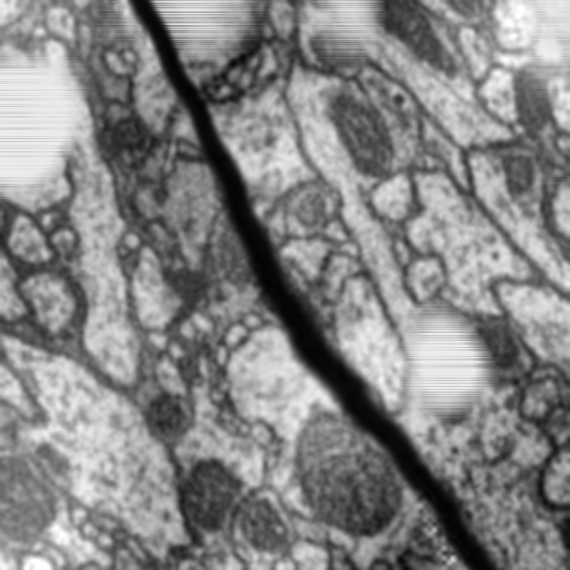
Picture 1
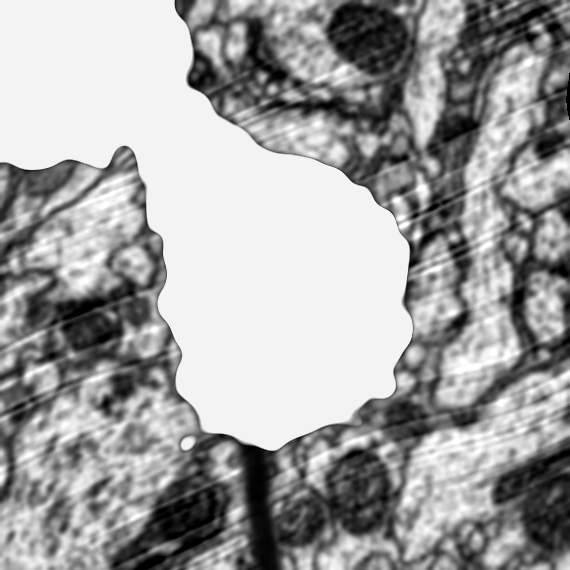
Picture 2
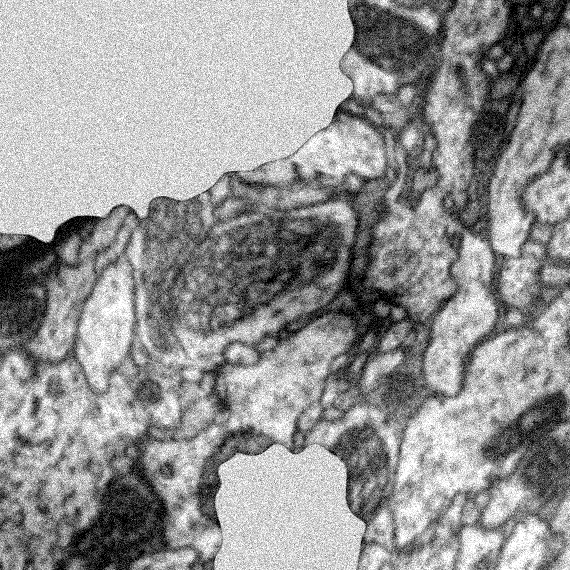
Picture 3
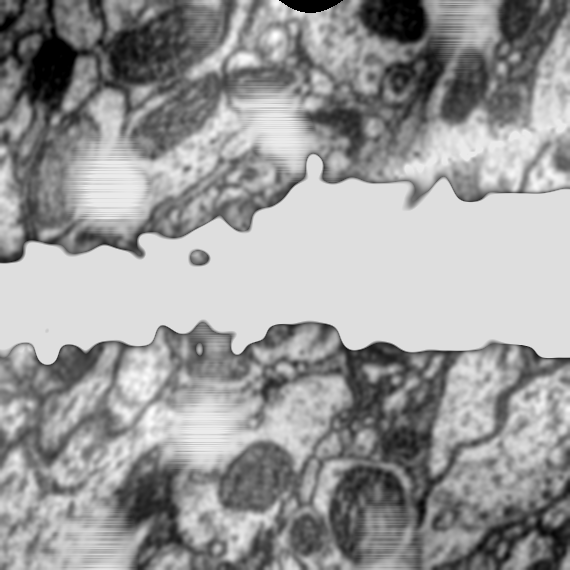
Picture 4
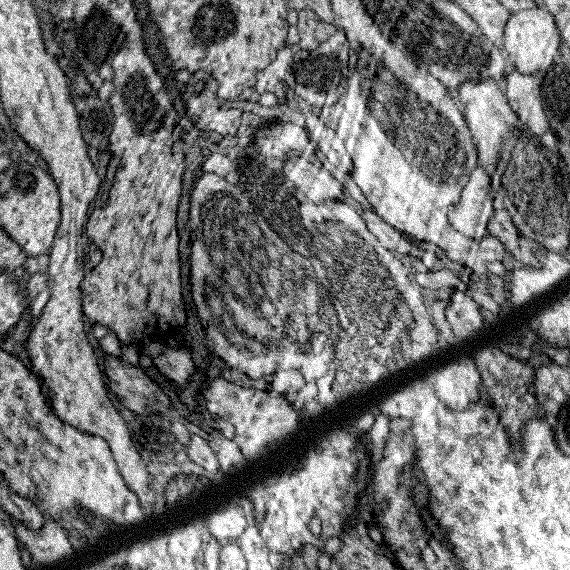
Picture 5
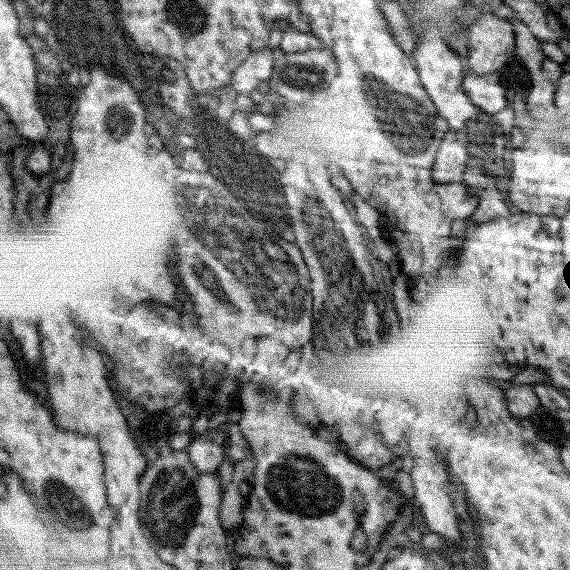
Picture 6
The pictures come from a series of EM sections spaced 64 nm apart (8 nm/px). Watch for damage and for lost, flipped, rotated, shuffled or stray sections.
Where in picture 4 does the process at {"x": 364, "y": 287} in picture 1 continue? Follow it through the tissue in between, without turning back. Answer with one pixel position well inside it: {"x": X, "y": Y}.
{"x": 143, "y": 366}

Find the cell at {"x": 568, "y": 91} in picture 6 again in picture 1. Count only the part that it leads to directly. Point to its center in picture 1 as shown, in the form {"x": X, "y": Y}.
{"x": 561, "y": 100}

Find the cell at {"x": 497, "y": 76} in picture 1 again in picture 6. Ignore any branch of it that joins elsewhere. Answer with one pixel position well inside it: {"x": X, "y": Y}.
{"x": 485, "y": 90}

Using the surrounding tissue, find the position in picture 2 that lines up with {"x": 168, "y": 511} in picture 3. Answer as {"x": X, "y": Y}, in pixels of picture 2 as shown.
{"x": 227, "y": 500}

